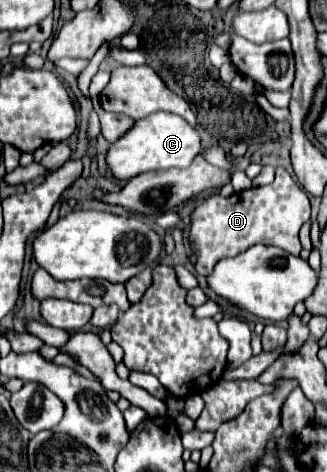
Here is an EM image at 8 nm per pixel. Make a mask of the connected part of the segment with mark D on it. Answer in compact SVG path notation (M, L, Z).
M277 167L277 175L271 185L251 187L243 193L233 193L231 197L209 197L191 213L189 247L197 257L195 271L199 275L207 275L221 257L235 257L257 243L281 247L299 255L299 229L305 221L309 221L309 213L311 207L307 193L283 167Z

